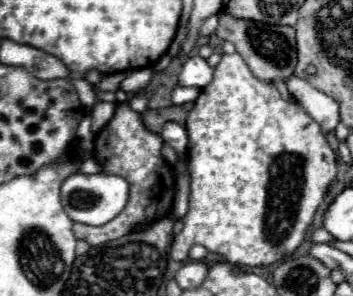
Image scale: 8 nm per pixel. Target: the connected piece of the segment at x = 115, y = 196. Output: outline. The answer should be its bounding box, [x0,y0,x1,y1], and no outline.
[62,174,128,226]

